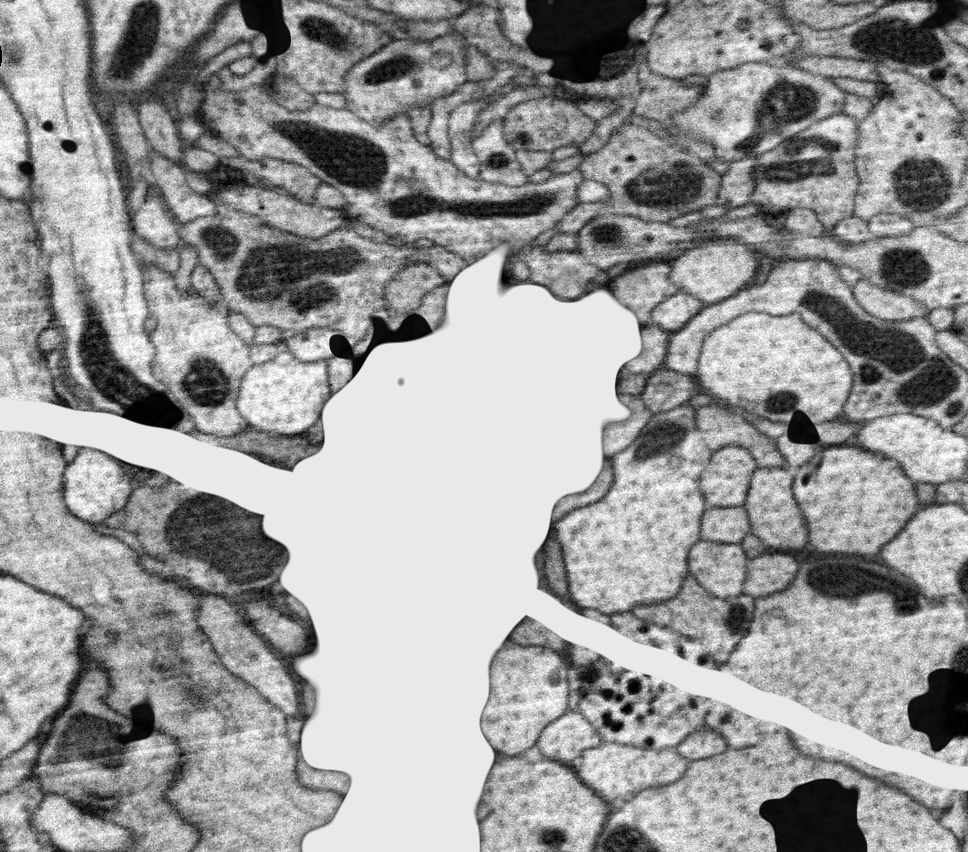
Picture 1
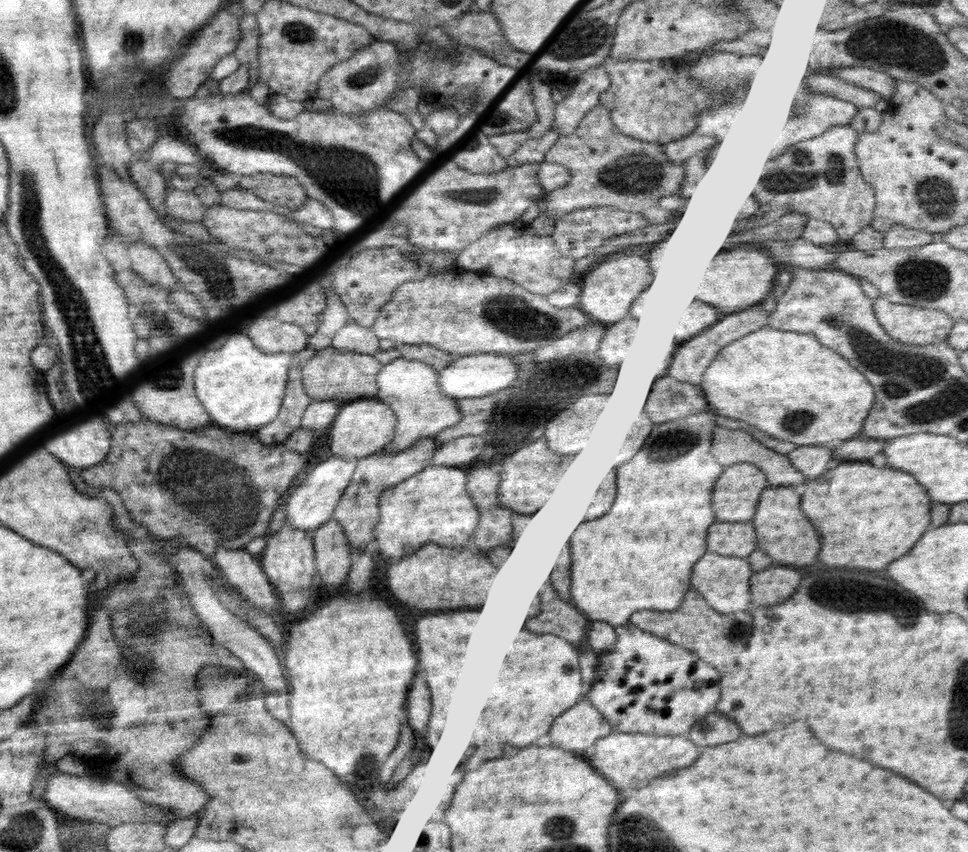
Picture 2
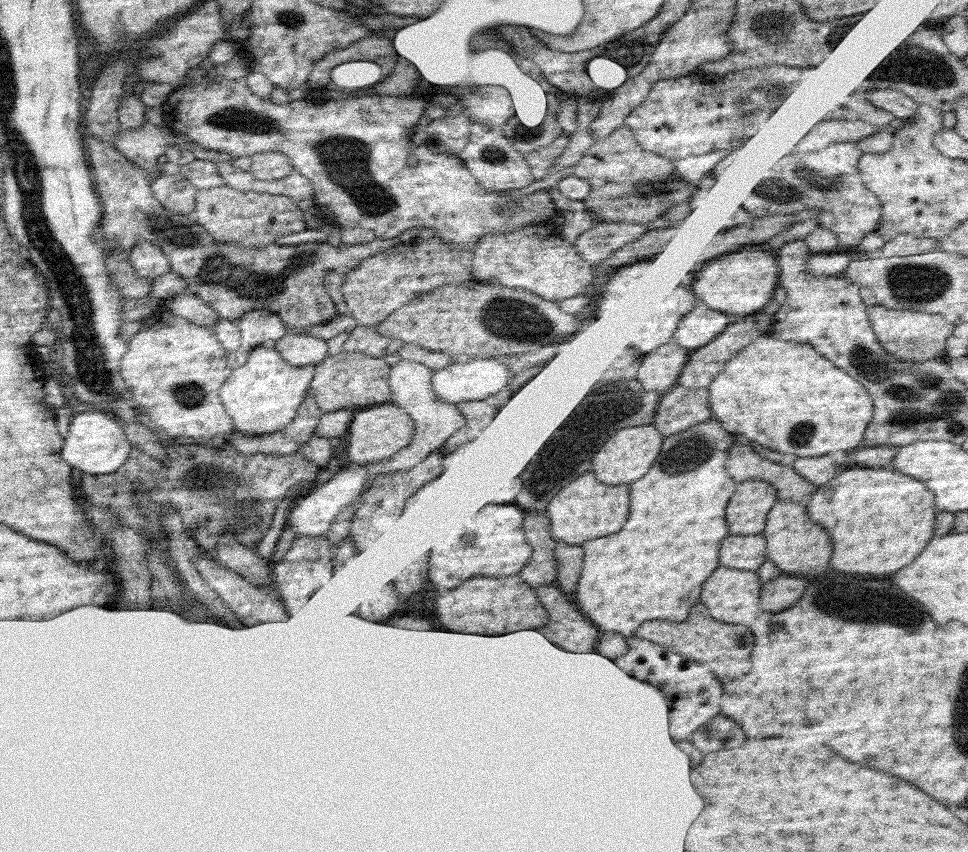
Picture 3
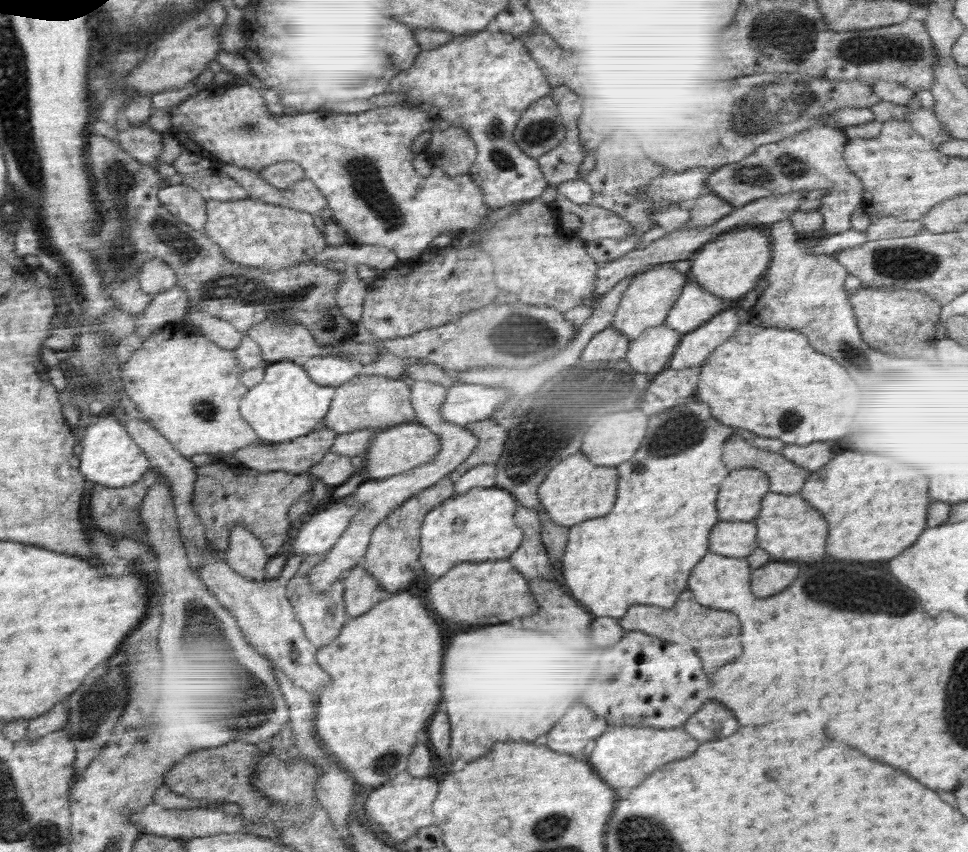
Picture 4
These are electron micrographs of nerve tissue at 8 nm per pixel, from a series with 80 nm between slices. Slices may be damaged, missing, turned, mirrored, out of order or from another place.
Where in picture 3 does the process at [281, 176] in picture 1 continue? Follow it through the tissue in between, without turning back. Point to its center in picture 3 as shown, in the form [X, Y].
[276, 166]

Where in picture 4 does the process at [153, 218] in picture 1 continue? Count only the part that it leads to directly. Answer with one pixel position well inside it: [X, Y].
[155, 276]

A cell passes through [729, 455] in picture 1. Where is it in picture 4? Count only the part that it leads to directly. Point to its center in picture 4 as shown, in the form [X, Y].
[740, 498]

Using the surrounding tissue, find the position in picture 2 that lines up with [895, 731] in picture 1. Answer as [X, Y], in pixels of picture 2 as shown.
[897, 744]

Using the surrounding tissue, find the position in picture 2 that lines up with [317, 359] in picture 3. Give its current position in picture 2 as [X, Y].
[302, 350]

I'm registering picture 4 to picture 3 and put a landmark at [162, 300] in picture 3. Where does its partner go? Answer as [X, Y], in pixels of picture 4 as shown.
[172, 310]

